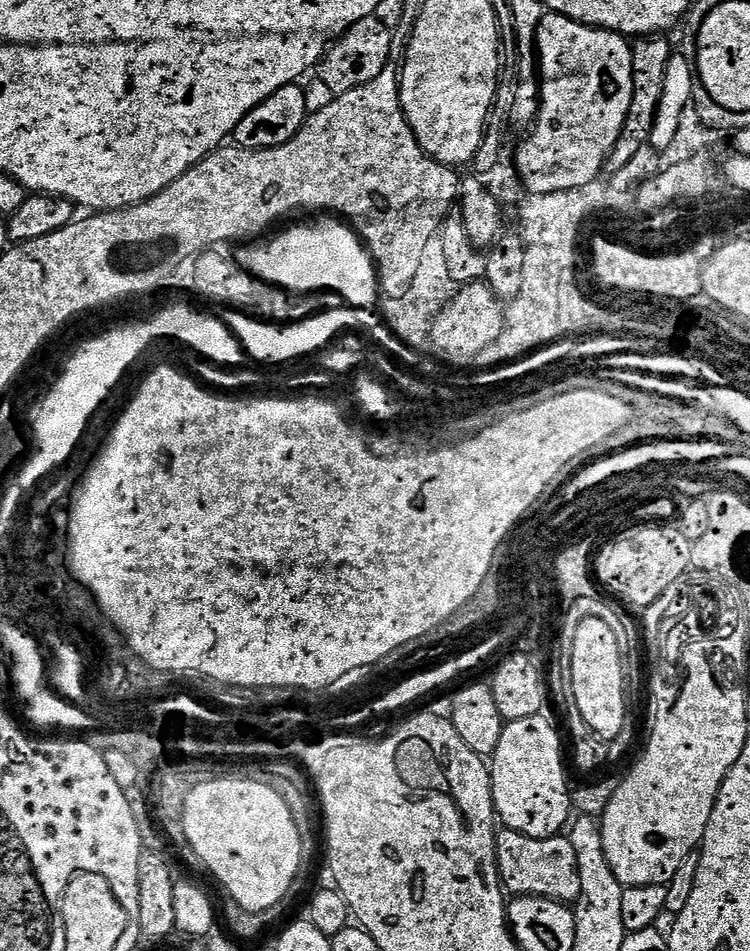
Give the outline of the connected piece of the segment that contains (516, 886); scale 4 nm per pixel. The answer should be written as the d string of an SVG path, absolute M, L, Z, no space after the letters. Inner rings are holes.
M513 828L496 833L496 861L503 885L516 896L545 896L551 900L579 901L582 878L579 877L578 855L569 837L564 834L546 838L530 838Z

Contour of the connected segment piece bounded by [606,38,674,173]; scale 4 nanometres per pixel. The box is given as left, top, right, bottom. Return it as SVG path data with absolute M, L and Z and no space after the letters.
M640 38L635 41L632 49L632 69L634 70L634 94L632 109L628 111L626 122L622 126L622 134L608 156L606 165L609 173L622 170L639 149L651 138L651 128L655 124L660 103L662 102L663 87L666 79L667 63L670 62L674 48L664 41L664 38Z

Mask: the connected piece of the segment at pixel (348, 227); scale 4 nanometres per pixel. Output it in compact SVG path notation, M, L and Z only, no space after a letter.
M315 209L302 210L298 213L300 220L293 228L285 232L276 230L267 238L249 240L243 245L244 259L250 275L274 280L282 286L290 286L301 298L308 298L311 292L337 292L345 296L345 301L352 302L355 296L364 296L378 280L374 271L374 261L355 227L349 223L348 216L338 210Z

